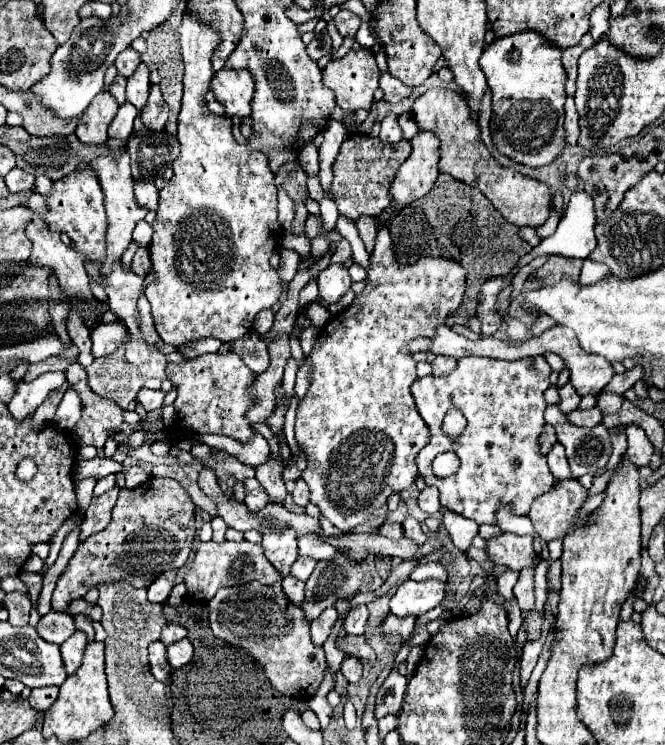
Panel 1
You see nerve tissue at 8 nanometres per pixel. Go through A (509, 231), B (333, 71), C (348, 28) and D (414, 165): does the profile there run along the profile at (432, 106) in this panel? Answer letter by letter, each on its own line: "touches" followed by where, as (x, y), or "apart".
A: touches (483, 194)
B: apart
C: apart
D: touches (438, 146)

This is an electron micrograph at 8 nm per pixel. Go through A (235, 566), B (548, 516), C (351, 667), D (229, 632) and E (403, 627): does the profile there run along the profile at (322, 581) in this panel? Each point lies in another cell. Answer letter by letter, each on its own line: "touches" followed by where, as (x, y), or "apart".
A: apart
B: apart
C: apart
D: touches (304, 613)
E: apart

